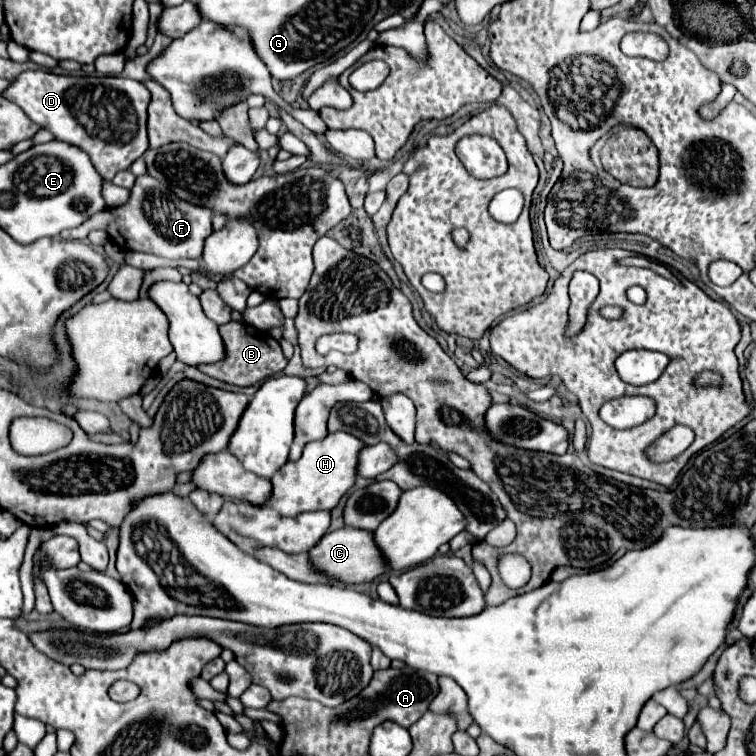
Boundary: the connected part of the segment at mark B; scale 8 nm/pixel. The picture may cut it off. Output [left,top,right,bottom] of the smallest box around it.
[201,321,289,387]

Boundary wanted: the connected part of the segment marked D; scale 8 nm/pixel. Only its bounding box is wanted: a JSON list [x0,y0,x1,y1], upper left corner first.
[3,69,151,181]

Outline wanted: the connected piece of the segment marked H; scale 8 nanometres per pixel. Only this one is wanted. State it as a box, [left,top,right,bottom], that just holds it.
[261,431,363,517]

